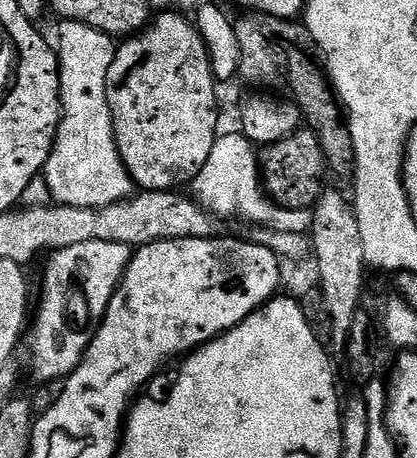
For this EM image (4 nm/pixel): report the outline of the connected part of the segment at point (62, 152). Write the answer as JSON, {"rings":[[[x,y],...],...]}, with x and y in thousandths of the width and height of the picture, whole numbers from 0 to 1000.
{"rings":[[[165,48],[165,76],[156,92],[189,105],[204,122],[199,162],[158,151],[149,159],[141,203],[146,207],[146,269],[127,330],[103,373],[103,397],[118,413],[129,443],[170,454],[235,459],[321,421],[319,386],[305,376],[288,332],[281,330],[281,299],[271,286],[271,249],[257,218],[257,157],[276,116],[273,85],[216,57]]]}

